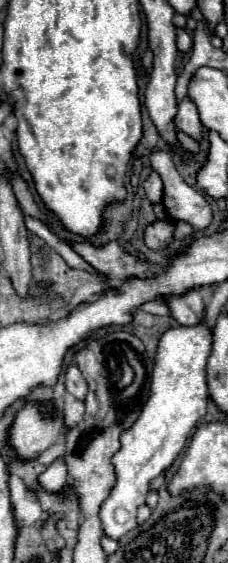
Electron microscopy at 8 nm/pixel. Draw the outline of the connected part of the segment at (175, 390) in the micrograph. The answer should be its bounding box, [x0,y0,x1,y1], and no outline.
[100,323,212,539]

